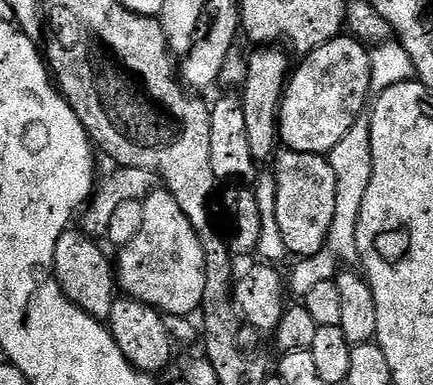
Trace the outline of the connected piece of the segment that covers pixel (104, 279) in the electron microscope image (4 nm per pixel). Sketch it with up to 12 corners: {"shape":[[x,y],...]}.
{"shape":[[67,230],[53,273],[72,304],[105,322],[119,285],[94,237]]}

